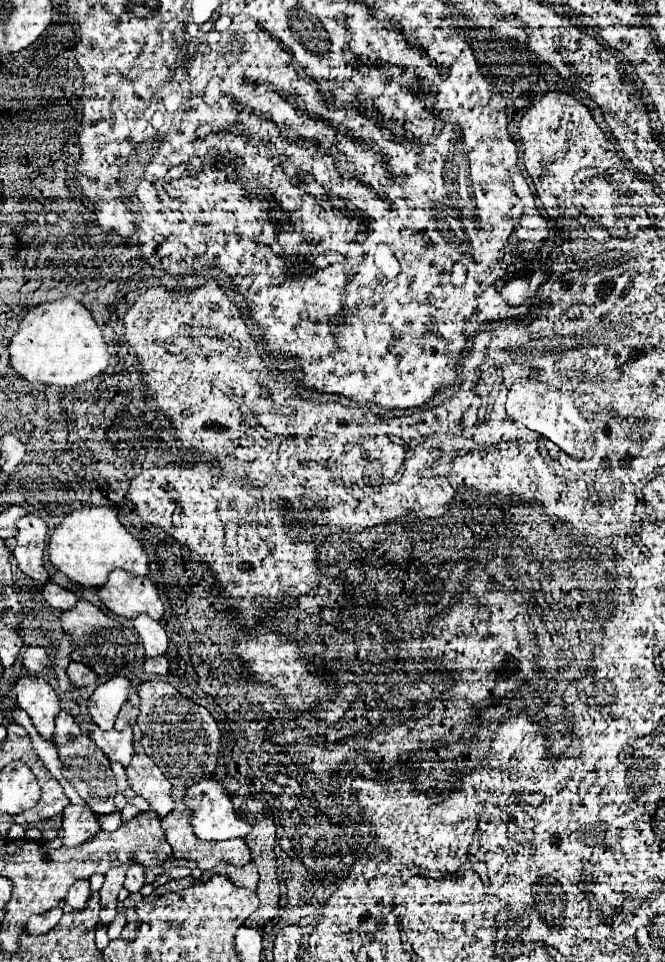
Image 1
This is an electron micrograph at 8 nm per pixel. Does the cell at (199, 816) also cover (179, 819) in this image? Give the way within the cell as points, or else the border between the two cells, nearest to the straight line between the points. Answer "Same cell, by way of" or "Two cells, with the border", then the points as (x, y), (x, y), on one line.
Two cells, with the border (187, 790), (184, 797), (184, 805), (187, 812), (190, 812), (190, 825), (198, 839), (203, 839), (204, 841), (223, 841), (244, 838)

